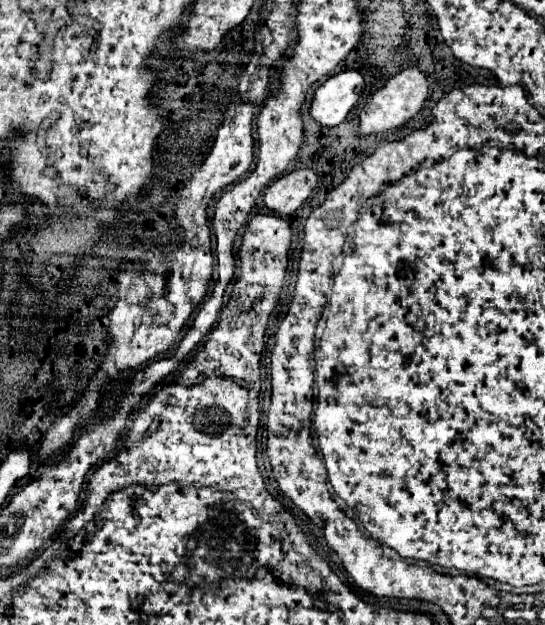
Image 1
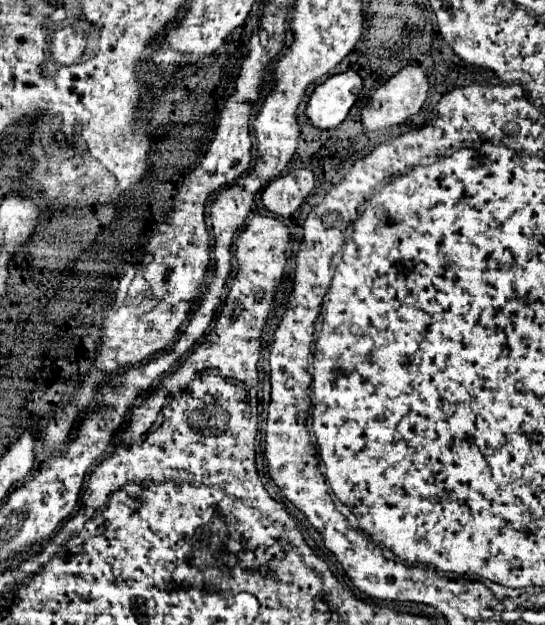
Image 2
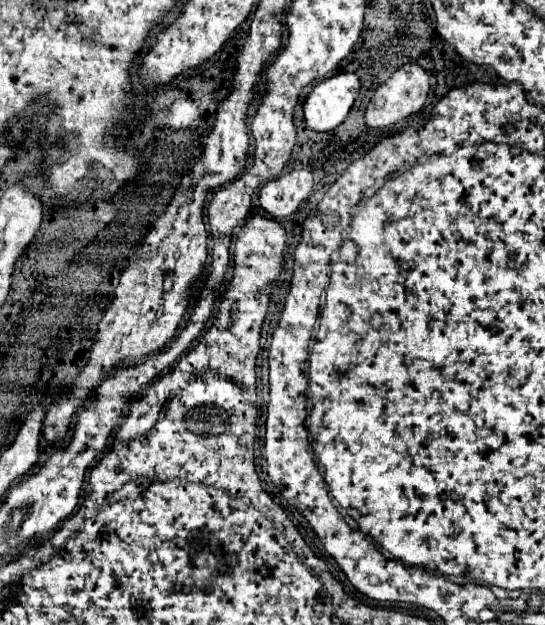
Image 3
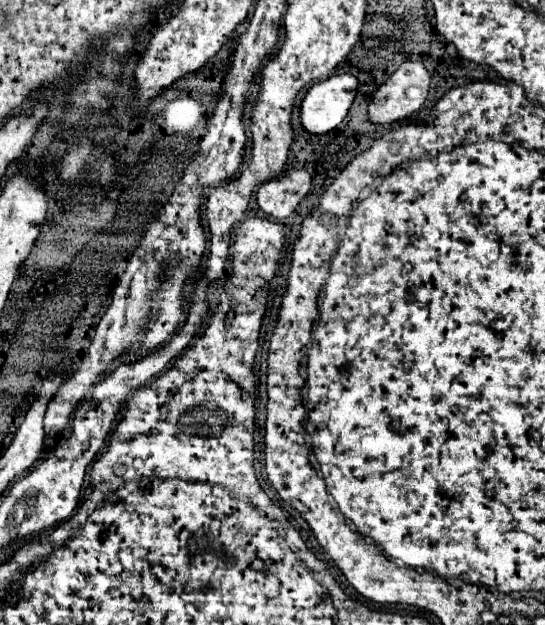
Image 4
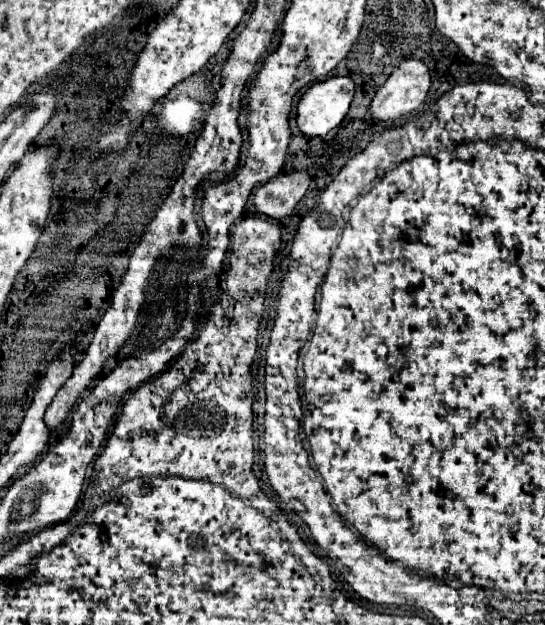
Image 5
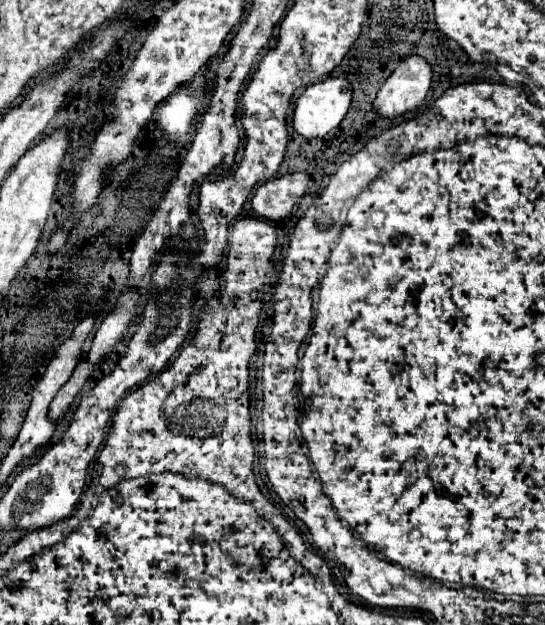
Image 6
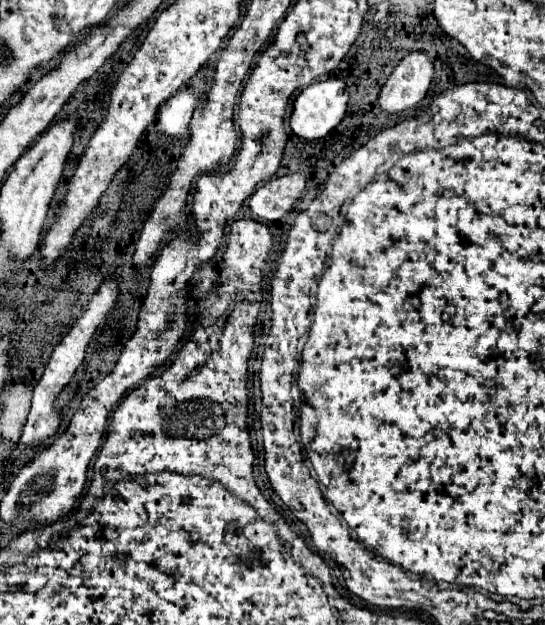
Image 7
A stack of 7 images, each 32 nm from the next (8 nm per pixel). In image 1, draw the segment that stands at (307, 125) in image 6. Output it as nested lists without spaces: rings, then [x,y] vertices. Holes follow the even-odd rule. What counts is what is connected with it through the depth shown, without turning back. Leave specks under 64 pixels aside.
[[[356,70],[340,72],[316,88],[310,102],[310,116],[324,128],[338,126],[364,90],[364,78]]]

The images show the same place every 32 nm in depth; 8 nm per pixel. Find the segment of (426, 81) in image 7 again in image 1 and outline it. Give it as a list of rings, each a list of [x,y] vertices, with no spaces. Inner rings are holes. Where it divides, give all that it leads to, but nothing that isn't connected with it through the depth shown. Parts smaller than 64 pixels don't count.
[[[410,66],[402,72],[398,72],[382,88],[378,88],[374,92],[374,96],[368,102],[370,106],[364,106],[360,110],[360,132],[362,134],[386,132],[386,130],[392,130],[392,128],[406,124],[412,116],[418,114],[426,96],[428,96],[428,82],[426,82],[426,76],[420,72],[420,68]]]

